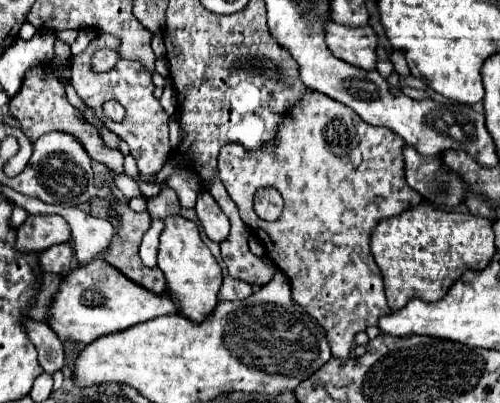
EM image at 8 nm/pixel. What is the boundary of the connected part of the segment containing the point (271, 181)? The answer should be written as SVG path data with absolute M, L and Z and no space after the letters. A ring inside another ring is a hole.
M309 91L295 109L283 115L275 141L257 151L245 151L241 145L229 143L223 145L219 153L219 179L235 201L241 221L263 243L265 253L289 279L293 301L325 329L333 357L347 359L355 335L369 325L377 325L377 317L391 311L383 293L383 277L369 243L379 221L395 217L421 203L421 197L405 183L403 145L405 141L395 131L387 127L371 127L361 121L353 109L339 105L339 101L331 101L331 97L323 93ZM269 185L279 189L285 199L283 215L275 223L259 219L253 211L255 191Z

